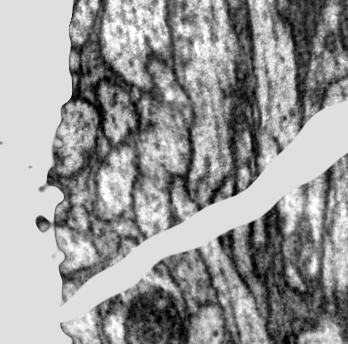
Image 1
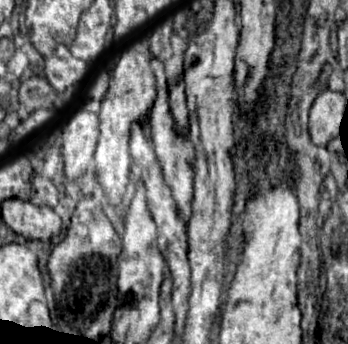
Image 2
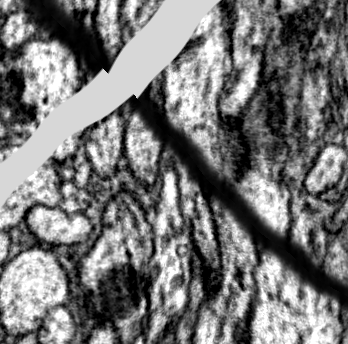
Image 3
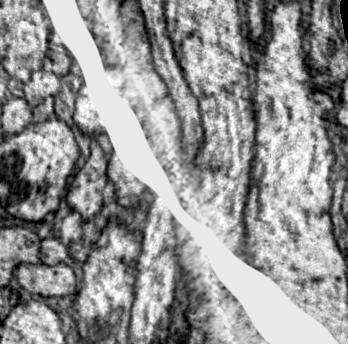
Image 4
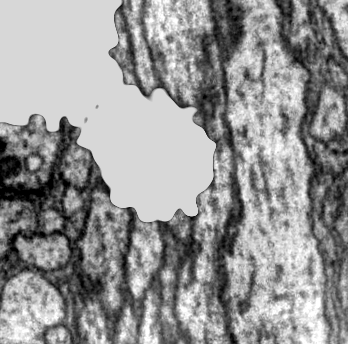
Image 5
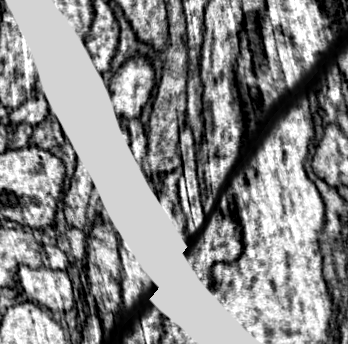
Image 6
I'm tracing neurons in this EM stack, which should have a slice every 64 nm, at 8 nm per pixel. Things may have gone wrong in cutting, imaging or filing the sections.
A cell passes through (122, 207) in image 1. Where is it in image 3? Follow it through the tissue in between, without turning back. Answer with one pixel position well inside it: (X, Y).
(105, 141)

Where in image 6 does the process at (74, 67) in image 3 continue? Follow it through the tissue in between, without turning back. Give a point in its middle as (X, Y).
(33, 173)

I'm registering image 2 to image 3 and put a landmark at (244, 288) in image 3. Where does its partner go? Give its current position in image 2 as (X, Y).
(213, 298)

